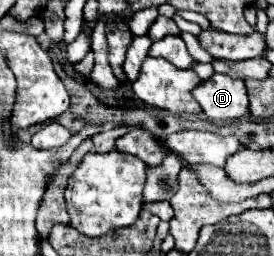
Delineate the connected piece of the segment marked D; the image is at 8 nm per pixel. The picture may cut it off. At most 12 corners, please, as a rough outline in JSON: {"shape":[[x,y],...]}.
{"shape":[[214,72],[192,94],[210,122],[250,114],[244,82]]}

